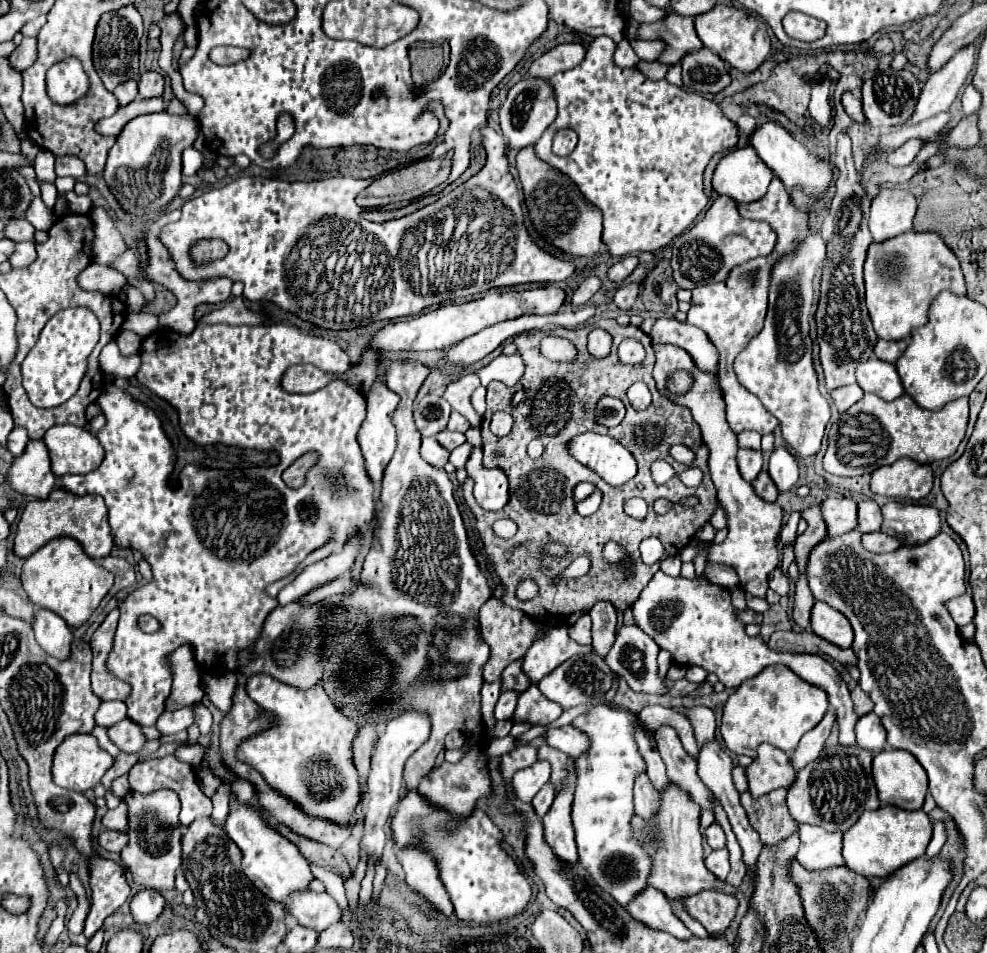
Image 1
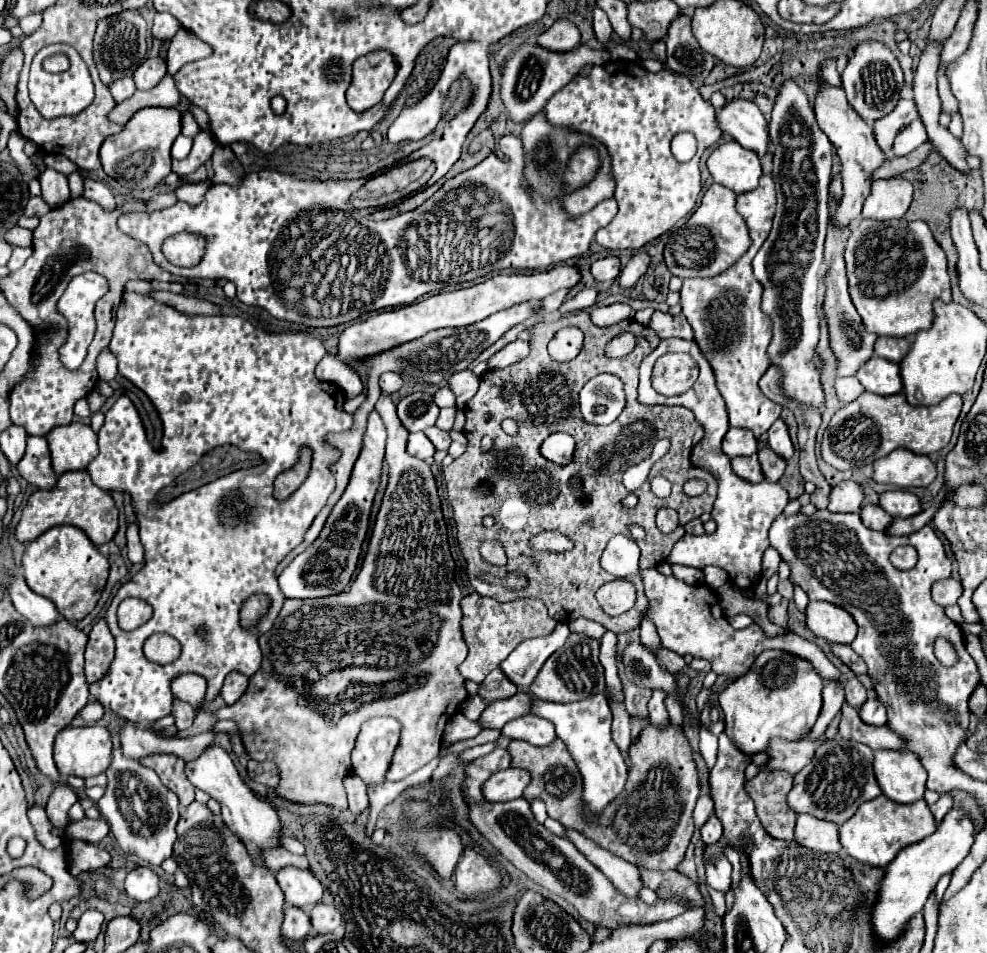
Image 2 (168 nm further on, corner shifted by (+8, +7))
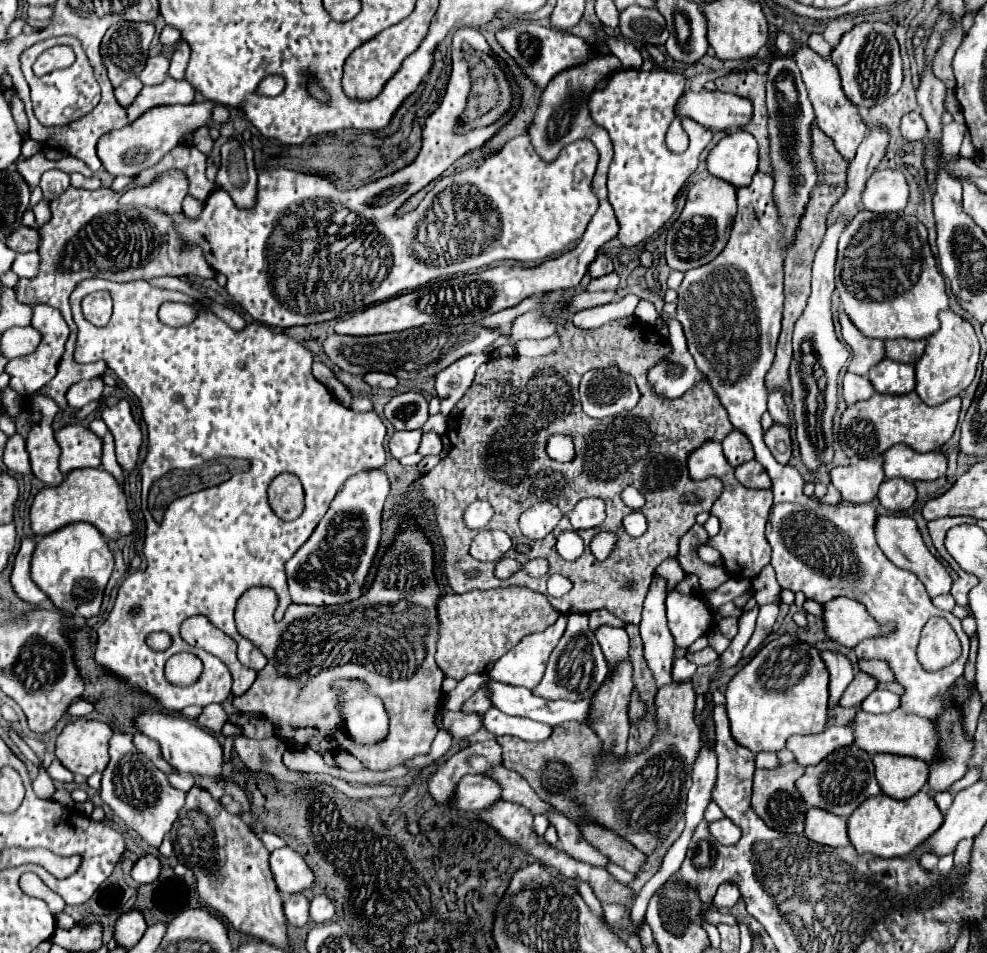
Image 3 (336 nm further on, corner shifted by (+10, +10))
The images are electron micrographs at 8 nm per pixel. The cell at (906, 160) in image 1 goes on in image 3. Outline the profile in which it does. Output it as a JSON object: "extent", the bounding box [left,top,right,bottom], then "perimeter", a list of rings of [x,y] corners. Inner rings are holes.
{"extent":[901,110,927,140],"perimeter":[[[917,110],[909,112],[901,118],[901,134],[905,136],[905,140],[923,140],[925,138],[927,126]]]}

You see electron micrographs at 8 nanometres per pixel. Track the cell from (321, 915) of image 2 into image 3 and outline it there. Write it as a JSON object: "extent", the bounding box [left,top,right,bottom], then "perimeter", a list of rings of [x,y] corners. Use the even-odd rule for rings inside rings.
{"extent":[311,896,335,924],"perimeter":[[[317,896],[311,900],[311,920],[317,922],[317,924],[323,924],[323,922],[329,922],[335,914],[335,908],[333,908],[333,902],[329,896]]]}

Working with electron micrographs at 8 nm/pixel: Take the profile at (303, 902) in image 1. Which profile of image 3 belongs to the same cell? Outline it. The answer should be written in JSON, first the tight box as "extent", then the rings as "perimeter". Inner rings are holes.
{"extent":[269,846,313,894],"perimeter":[[[289,846],[277,848],[269,856],[269,868],[281,894],[295,894],[311,888],[313,872],[301,856]]]}

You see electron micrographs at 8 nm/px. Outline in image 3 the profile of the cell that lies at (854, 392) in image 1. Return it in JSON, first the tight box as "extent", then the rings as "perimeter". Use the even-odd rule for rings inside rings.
{"extent":[843,372,875,404],"perimeter":[[[847,372],[843,378],[843,398],[847,404],[855,404],[859,400],[869,400],[875,394],[873,384],[869,382],[867,376],[857,376]]]}

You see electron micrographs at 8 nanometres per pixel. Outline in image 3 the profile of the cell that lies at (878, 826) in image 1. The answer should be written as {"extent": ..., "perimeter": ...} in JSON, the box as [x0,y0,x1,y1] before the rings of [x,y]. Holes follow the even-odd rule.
{"extent":[847,792,943,858],"perimeter":[[[917,792],[913,798],[895,800],[885,794],[867,798],[847,822],[849,840],[859,854],[875,854],[879,858],[897,858],[913,854],[931,834],[935,834],[943,824],[943,814],[939,812],[935,800],[927,792]]]}

